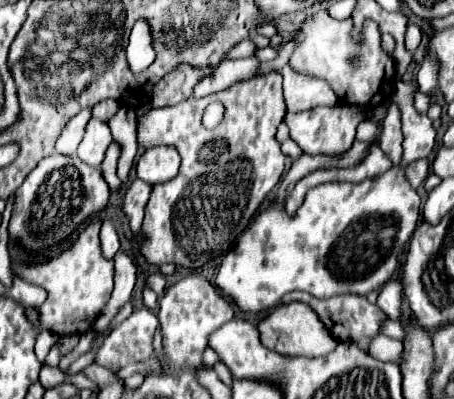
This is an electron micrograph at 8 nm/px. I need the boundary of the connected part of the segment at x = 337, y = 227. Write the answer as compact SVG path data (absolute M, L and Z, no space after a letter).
M396 82L392 100L399 104L403 114L403 158L401 164L393 166L387 174L381 174L373 180L365 180L363 184L321 184L307 192L303 206L297 210L293 218L289 218L283 210L269 206L265 212L257 215L237 244L225 252L223 262L219 266L215 286L229 296L243 312L261 312L265 308L273 308L281 302L281 296L293 290L309 292L317 298L329 298L335 294L367 294L371 290L381 290L389 280L393 270L397 268L397 256L409 242L417 220L419 220L419 194L409 186L403 174L403 166L427 158L435 144L435 128L427 120L427 116L419 116L413 108L413 84Z

